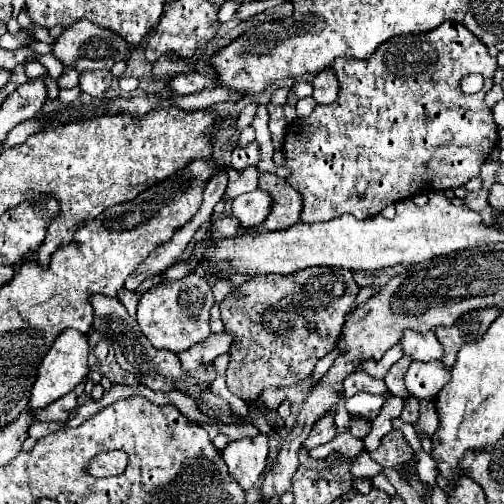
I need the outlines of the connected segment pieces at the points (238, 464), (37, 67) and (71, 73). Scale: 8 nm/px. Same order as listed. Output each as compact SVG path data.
M258 434L256 438L242 438L230 442L222 452L228 466L228 474L242 486L242 490L254 488L266 472L268 458L268 436Z
M28 62L28 64L24 64L24 70L26 70L28 78L46 78L48 76L46 68L40 62Z
M66 68L66 72L64 72L62 78L58 80L58 86L60 86L60 88L74 88L74 86L78 86L78 78L80 78L80 72L78 72L78 70Z

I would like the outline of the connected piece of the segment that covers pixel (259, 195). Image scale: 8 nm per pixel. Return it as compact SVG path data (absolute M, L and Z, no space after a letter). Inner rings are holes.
M264 190L242 194L232 202L232 214L240 220L240 226L260 226L270 214L272 196Z

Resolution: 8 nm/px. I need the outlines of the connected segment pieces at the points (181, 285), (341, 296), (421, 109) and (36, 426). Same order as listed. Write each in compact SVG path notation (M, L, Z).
M190 272L190 276L184 276L180 280L166 280L158 286L152 286L150 290L142 292L138 300L138 326L142 334L152 342L154 348L166 348L170 352L182 352L190 346L202 342L202 338L210 336L210 308L214 306L214 294L206 278L196 276L196 272Z
M318 266L290 276L254 276L230 292L220 306L224 328L234 336L226 368L228 390L242 400L256 400L270 386L286 388L308 378L316 362L334 350L358 290L350 270Z
M444 22L442 26L438 26L436 30L421 34L404 34L390 38L390 42L384 42L382 46L378 46L378 50L366 58L366 60L356 60L356 58L338 58L338 62L334 62L334 72L340 84L340 92L334 104L328 106L316 106L314 112L308 118L300 118L294 124L288 126L286 130L286 140L282 146L284 158L286 158L286 168L292 172L292 176L288 178L288 184L292 188L298 188L298 192L304 198L304 210L302 210L302 222L306 224L314 224L314 222L326 222L332 218L338 218L342 214L354 214L358 220L366 220L370 216L380 214L388 204L400 202L404 198L416 196L416 194L428 194L428 192L442 192L442 190L454 190L464 186L466 182L470 182L472 178L478 178L480 174L480 166L488 160L490 152L494 150L494 144L498 142L498 128L494 124L492 112L488 110L488 106L484 104L484 96L486 90L480 90L478 94L464 94L460 90L460 80L466 74L482 74L484 76L484 84L492 84L492 76L496 72L496 58L492 58L488 54L488 48L478 42L478 38L474 38L474 34L470 34L470 30L466 30L466 26L462 26L460 22Z
M34 422L28 430L28 434L34 438L34 440L40 440L48 434L54 434L58 430L64 430L66 428L66 422Z

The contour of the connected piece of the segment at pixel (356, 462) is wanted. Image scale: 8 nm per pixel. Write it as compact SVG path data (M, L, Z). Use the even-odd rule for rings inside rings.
M361 451L352 462L350 474L353 480L356 478L372 479L372 477L383 473L383 470L382 466L374 462L366 451Z

